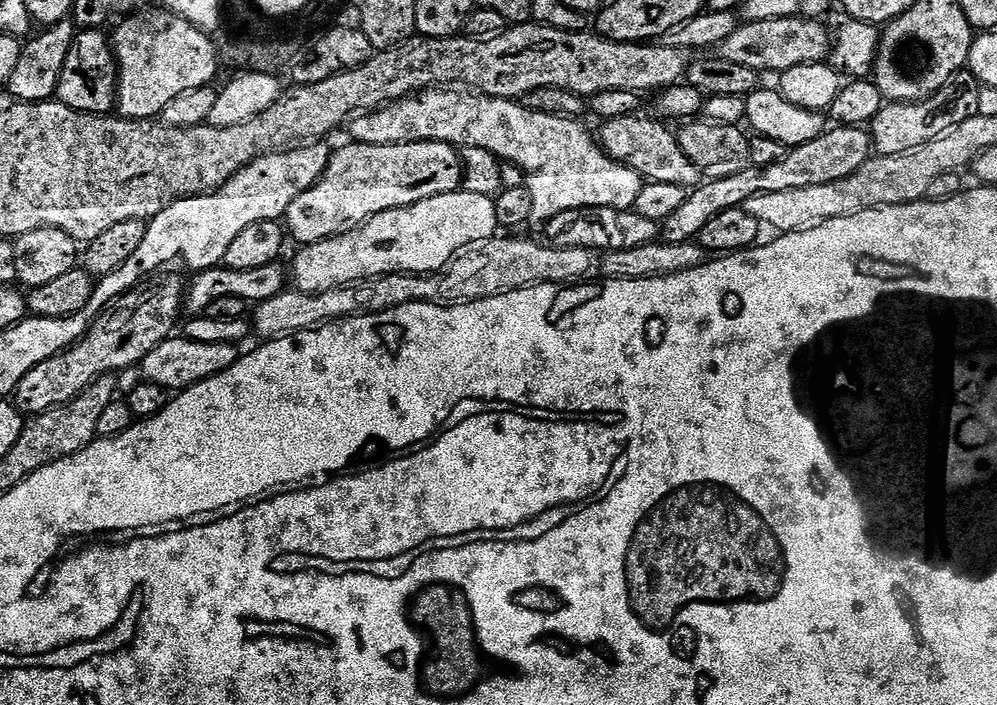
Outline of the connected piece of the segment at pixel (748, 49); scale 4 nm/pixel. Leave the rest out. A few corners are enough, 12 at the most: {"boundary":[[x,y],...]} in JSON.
{"boundary":[[819,19],[741,23],[718,45],[758,74],[829,59]]}

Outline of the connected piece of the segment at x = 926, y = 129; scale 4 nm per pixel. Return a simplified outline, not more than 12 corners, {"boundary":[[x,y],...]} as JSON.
{"boundary":[[975,74],[917,104],[885,103],[873,149],[902,154],[979,116]]}

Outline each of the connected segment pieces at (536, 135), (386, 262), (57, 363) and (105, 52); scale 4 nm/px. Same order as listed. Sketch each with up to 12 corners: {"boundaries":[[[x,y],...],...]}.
{"boundaries":[[[425,88],[347,125],[524,169],[531,223],[635,209],[645,179],[567,116]],[[493,197],[386,210],[290,264],[295,291],[439,272],[497,235]],[[153,279],[18,382],[29,417],[139,366],[173,335],[186,280]],[[77,31],[55,99],[91,116],[116,107],[116,53]]]}

